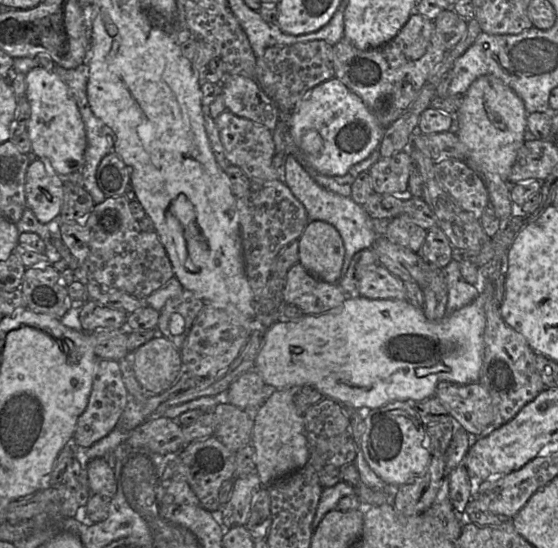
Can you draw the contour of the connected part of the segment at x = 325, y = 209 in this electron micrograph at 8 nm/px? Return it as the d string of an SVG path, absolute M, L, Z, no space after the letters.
M293 155L286 156L284 167L284 182L305 207L309 221L325 221L338 230L345 247L343 276L354 255L361 250L372 248L379 237L374 229L374 221L365 208L357 204L351 196L344 197L318 185Z

